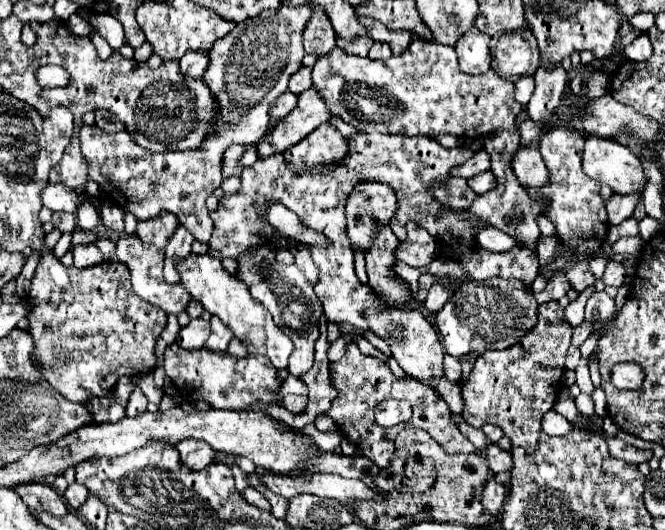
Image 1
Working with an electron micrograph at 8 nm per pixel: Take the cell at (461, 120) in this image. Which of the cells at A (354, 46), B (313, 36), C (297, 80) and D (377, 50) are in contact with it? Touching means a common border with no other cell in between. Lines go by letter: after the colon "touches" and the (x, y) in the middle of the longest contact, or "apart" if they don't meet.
A: touches (349, 52)
B: touches (327, 52)
C: touches (311, 77)
D: touches (379, 59)

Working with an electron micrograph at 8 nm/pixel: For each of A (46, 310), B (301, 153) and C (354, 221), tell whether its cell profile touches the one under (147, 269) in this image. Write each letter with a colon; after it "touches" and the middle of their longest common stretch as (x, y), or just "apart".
A: touches (134, 290)
B: apart
C: apart

